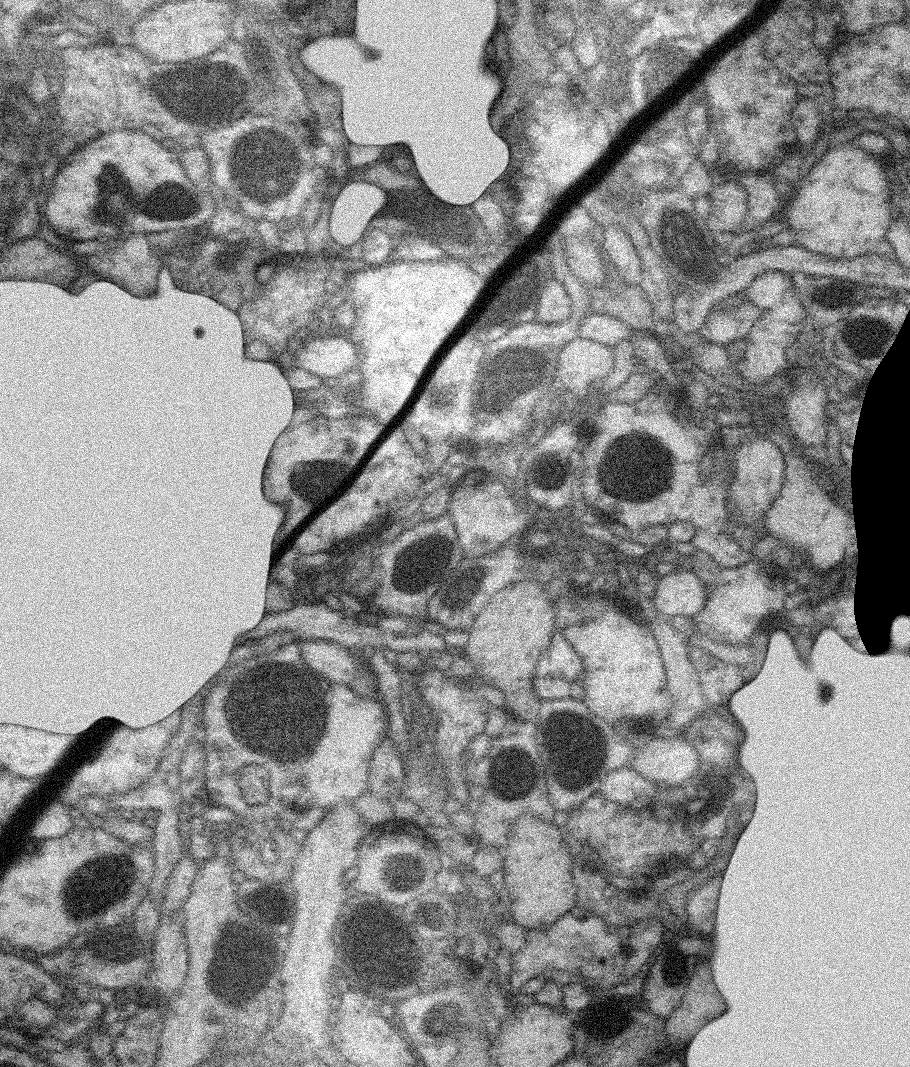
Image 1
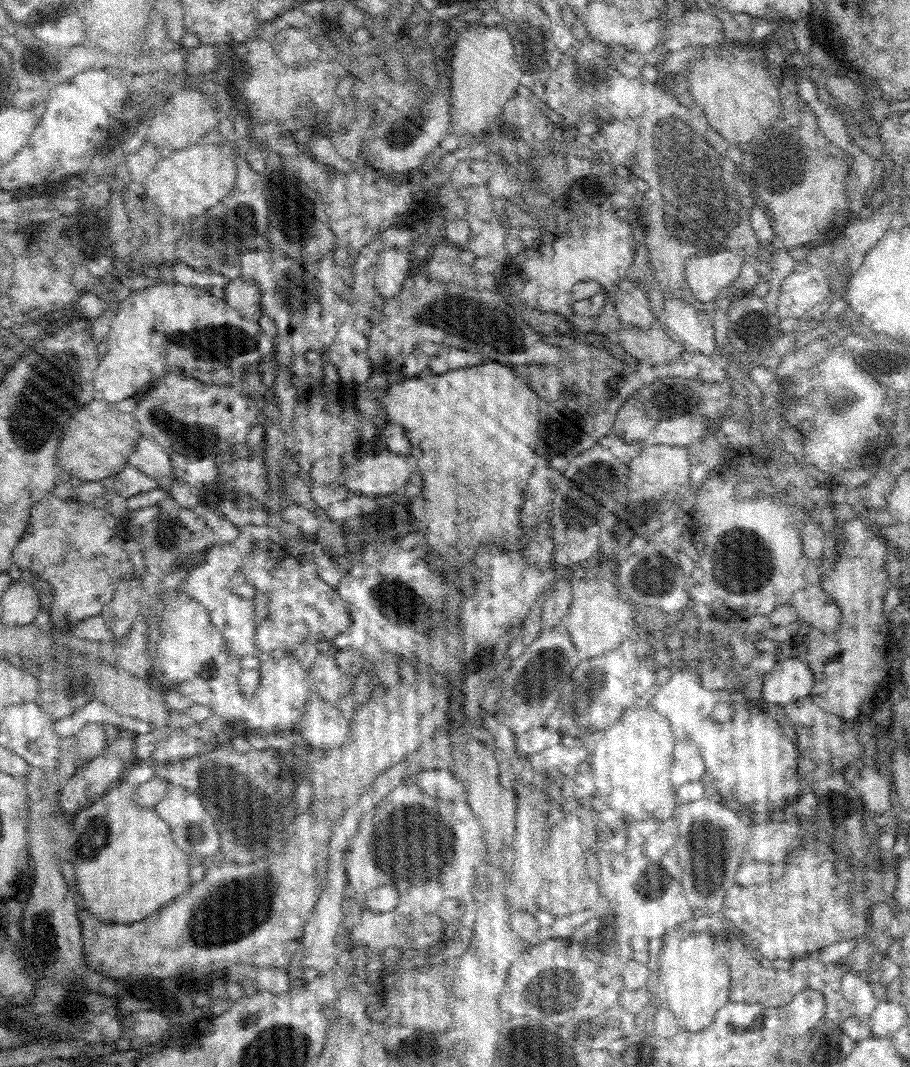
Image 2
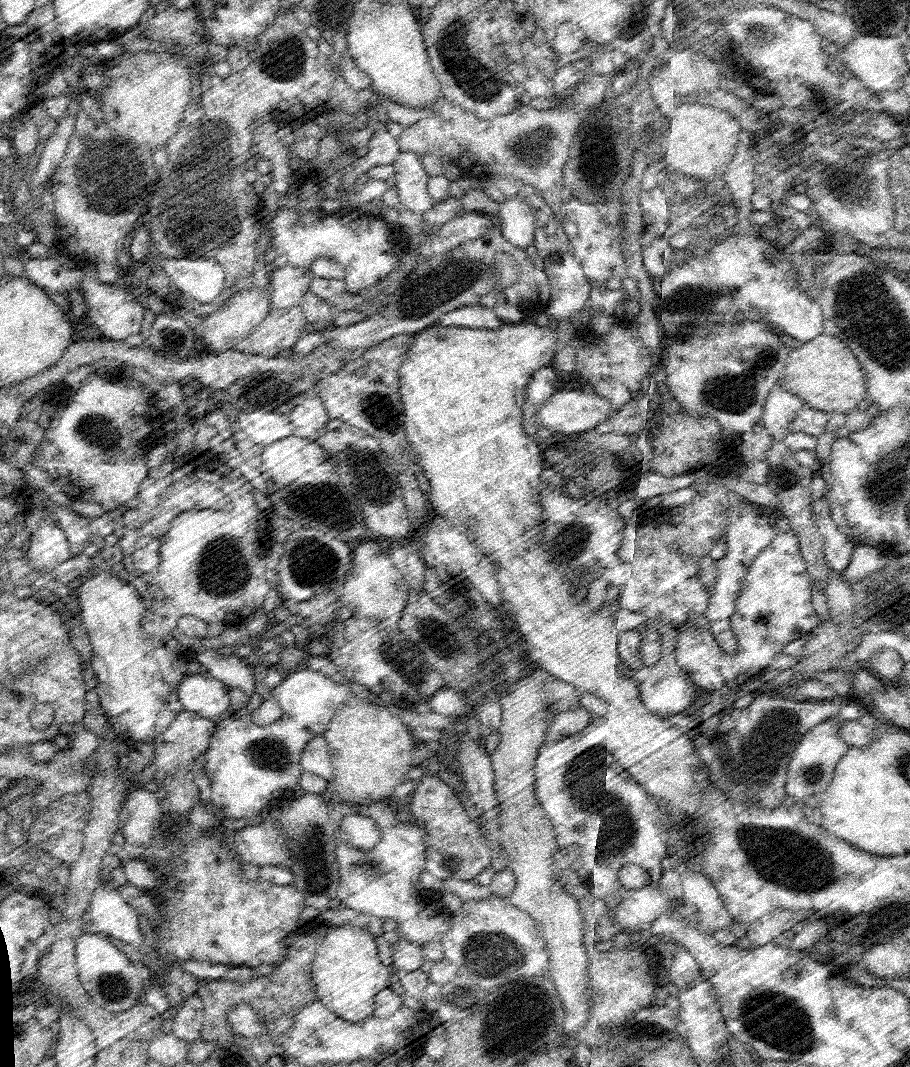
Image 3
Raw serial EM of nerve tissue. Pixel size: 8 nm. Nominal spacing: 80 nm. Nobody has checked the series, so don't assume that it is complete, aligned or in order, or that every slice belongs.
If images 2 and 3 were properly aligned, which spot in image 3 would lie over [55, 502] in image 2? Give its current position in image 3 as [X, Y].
[884, 427]

